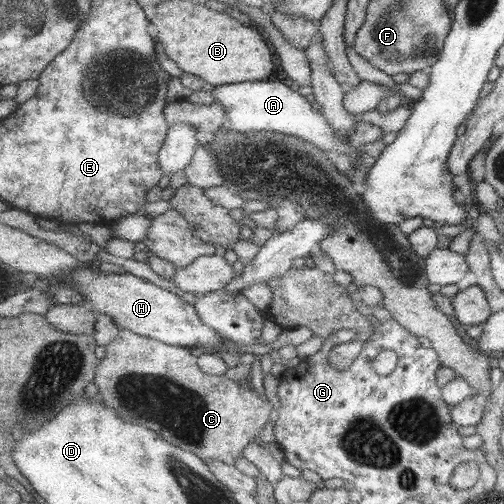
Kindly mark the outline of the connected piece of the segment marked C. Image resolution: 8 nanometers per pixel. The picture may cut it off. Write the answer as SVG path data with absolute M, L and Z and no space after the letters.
M121 330L119 336L106 346L106 357L100 360L94 384L99 389L98 397L107 402L123 420L135 422L158 432L167 442L191 451L206 463L219 460L235 465L243 456L243 450L251 444L263 428L270 426L273 406L265 395L253 391L247 384L234 381L226 374L207 374L199 367L198 357L189 348L161 343L141 336L132 330Z

